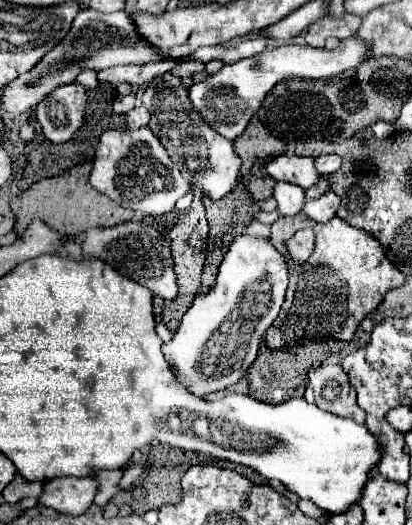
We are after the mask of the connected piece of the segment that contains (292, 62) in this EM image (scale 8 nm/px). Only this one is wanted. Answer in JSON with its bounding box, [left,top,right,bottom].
[189,37,367,141]

